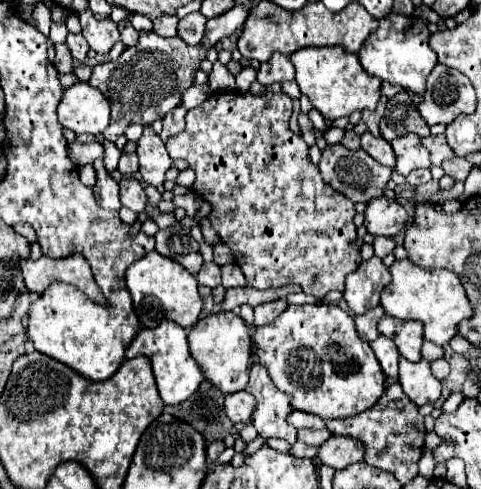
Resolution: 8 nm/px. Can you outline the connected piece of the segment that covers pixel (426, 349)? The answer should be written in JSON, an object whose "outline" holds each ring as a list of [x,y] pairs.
{"outline":[[[424,341],[422,345],[422,358],[428,359],[432,362],[436,359],[442,358],[445,354],[443,347],[436,345],[429,341]]]}

